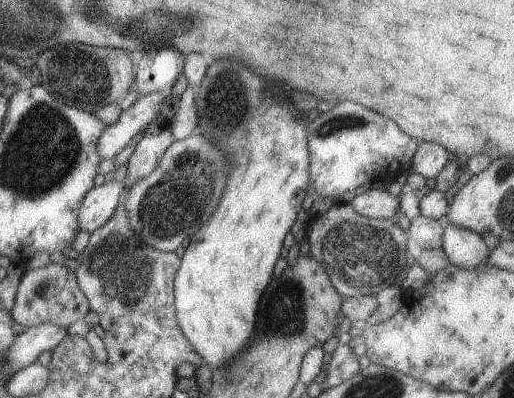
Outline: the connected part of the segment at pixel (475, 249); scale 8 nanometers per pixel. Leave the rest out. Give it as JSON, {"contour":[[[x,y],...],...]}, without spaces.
{"contour":[[[444,224],[444,228],[442,248],[450,265],[473,270],[489,262],[491,250],[482,235],[452,224]]]}

